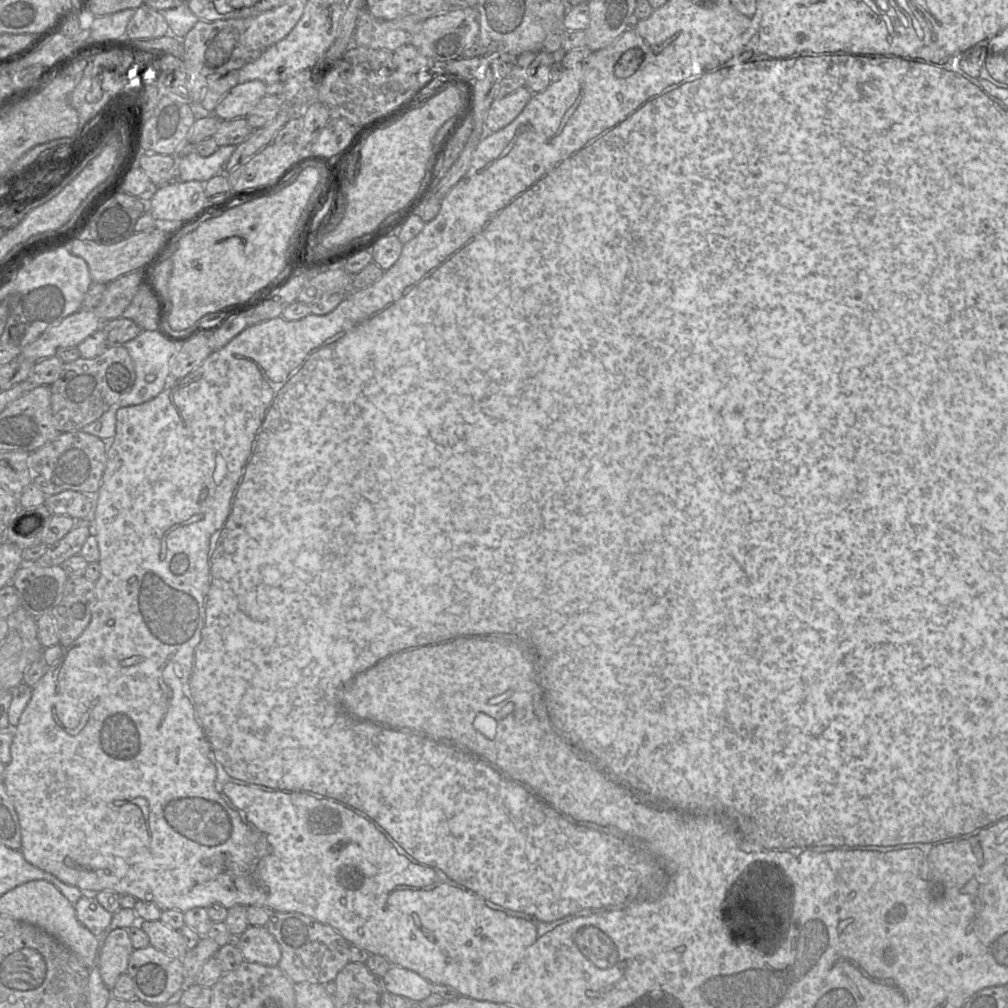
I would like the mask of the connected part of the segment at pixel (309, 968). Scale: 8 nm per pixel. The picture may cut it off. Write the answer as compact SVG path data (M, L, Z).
M273 912L265 927L281 948L277 965L295 984L301 982L326 983L335 980L350 962L350 943L332 926L298 912Z

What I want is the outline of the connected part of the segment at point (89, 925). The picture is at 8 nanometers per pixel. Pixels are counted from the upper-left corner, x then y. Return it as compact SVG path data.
M84 893L74 907L79 922L97 937L112 921L113 914L98 902L95 894Z

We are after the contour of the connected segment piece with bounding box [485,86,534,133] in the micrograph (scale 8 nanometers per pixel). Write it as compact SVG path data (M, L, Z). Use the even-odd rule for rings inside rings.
M523 86L502 98L494 99L485 119L487 133L493 133L510 124L522 112L532 94L534 93Z

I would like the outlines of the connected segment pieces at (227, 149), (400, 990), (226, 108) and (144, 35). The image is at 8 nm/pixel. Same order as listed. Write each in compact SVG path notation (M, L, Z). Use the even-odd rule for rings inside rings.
M235 144L219 146L209 156L201 156L194 151L184 157L178 157L178 179L207 182L223 169L236 146Z
M392 965L381 981L389 993L405 996L413 1002L421 1002L432 993L431 982L397 965Z
M252 80L231 88L215 107L213 114L222 120L246 117L260 98L266 95L267 84Z
M143 4L135 9L127 25L126 40L160 38L169 34L169 26L158 10Z

